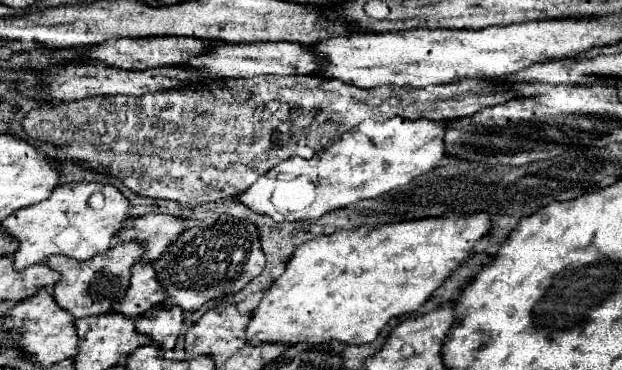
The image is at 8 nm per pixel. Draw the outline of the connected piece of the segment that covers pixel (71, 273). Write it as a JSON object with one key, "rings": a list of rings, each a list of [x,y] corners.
{"rings":[[[118,243],[104,255],[98,255],[88,263],[76,263],[76,259],[64,259],[64,255],[52,255],[44,261],[50,269],[60,273],[52,297],[74,319],[108,313],[110,307],[124,297],[130,283],[130,267],[136,261],[140,261],[140,257],[142,257],[140,243]]]}

